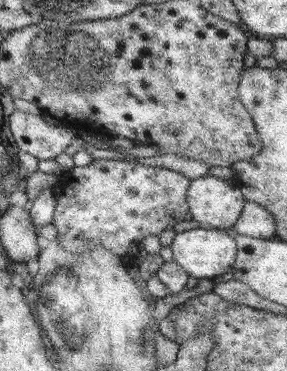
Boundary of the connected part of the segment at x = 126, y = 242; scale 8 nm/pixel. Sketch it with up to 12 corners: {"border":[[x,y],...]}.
{"border":[[134,161],[65,172],[52,224],[64,250],[132,243],[189,213],[191,180]]}

